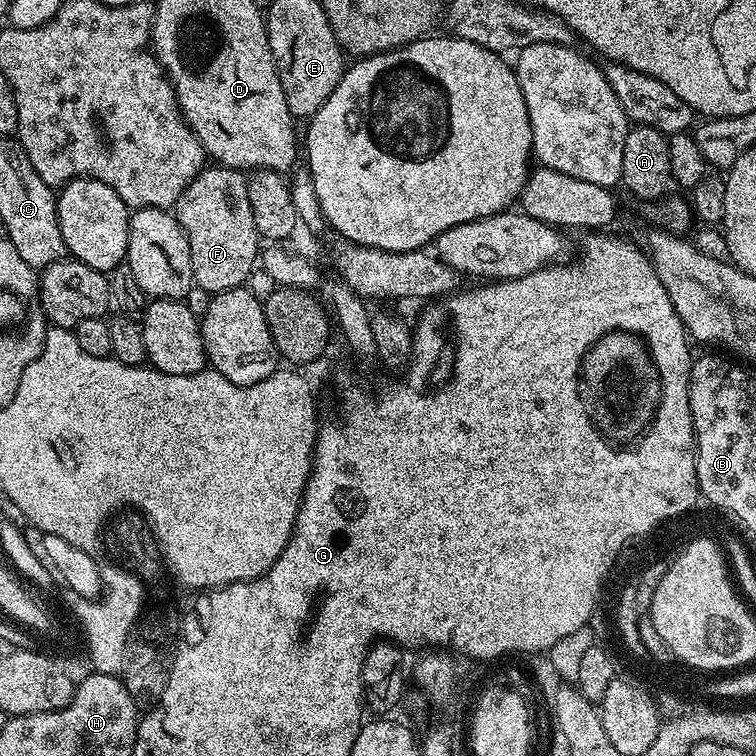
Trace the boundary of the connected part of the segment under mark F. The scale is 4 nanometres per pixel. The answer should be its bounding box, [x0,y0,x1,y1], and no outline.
[174,164,260,294]

